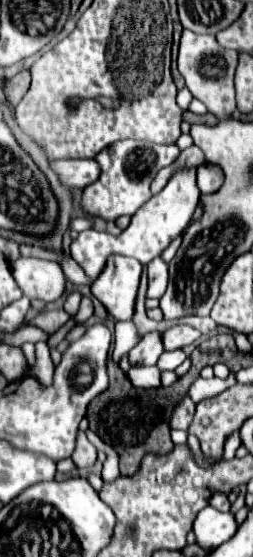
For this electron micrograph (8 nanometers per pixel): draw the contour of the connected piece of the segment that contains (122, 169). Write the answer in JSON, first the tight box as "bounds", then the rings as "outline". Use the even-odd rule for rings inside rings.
{"bounds":[80,140,180,220],"outline":[[[118,140],[112,146],[104,148],[94,160],[100,166],[100,176],[96,182],[88,184],[80,198],[80,208],[92,216],[102,220],[116,220],[122,214],[132,216],[140,206],[150,200],[150,182],[158,174],[160,168],[170,166],[180,154],[176,144],[160,146],[144,140]]]}

